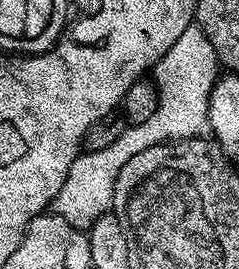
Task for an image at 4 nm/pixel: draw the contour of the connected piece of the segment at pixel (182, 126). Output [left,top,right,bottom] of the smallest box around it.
[51,25,219,228]

